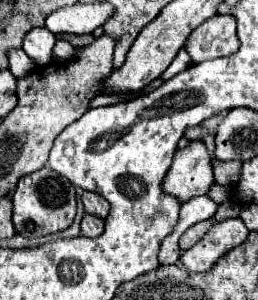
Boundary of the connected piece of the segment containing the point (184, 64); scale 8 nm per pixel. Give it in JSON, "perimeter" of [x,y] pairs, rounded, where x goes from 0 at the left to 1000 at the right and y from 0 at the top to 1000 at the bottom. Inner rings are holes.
{"perimeter":[[[705,157],[694,177],[682,183],[678,197],[667,203],[663,217],[636,237],[624,260],[643,270],[663,257],[678,253],[686,243],[713,237],[740,217],[744,203],[721,173],[717,160]]]}

